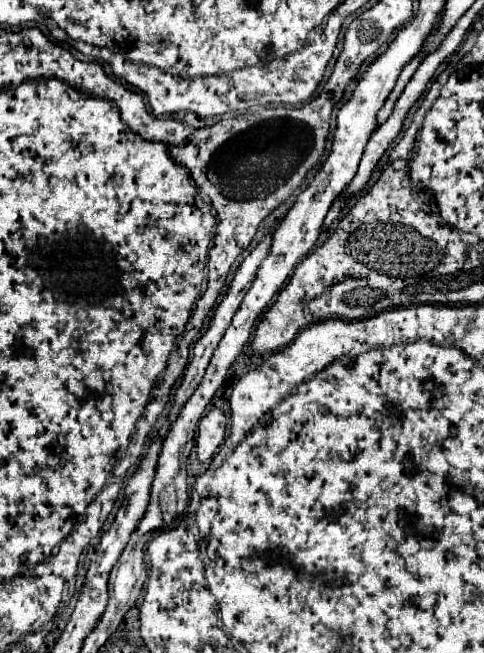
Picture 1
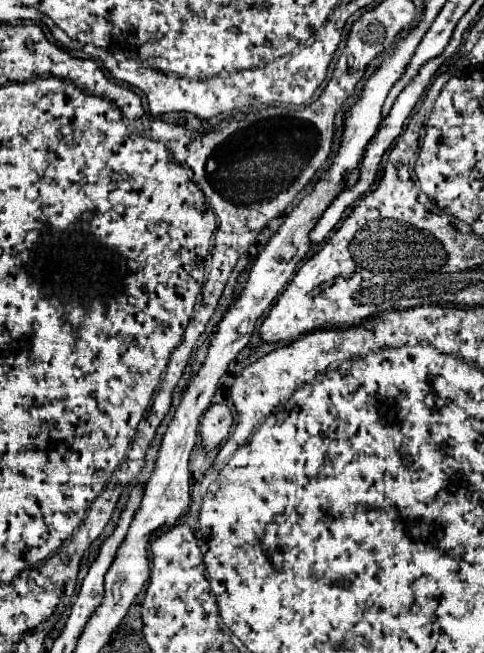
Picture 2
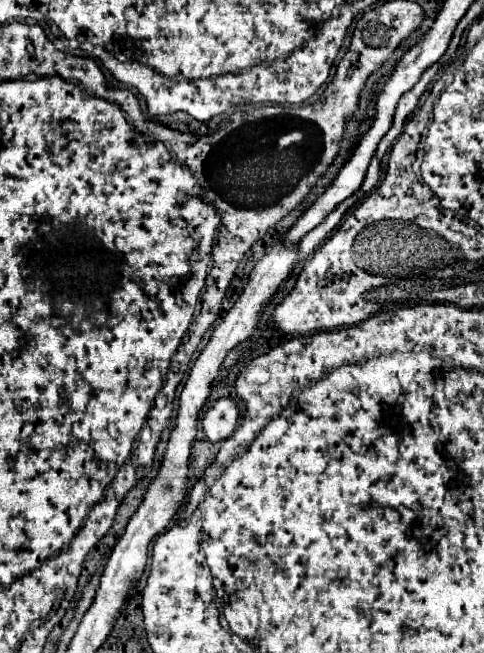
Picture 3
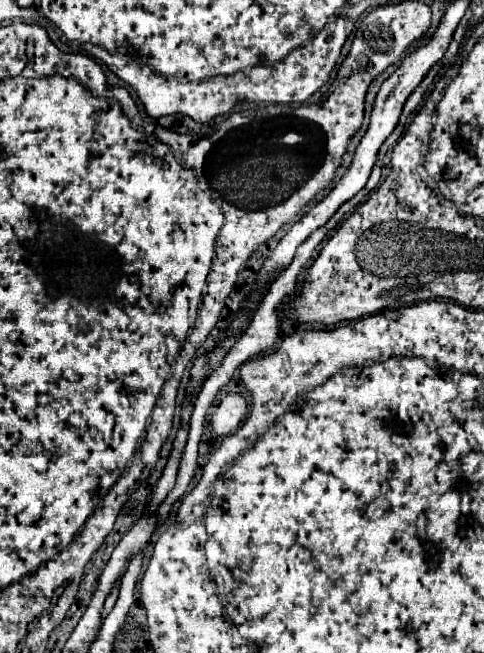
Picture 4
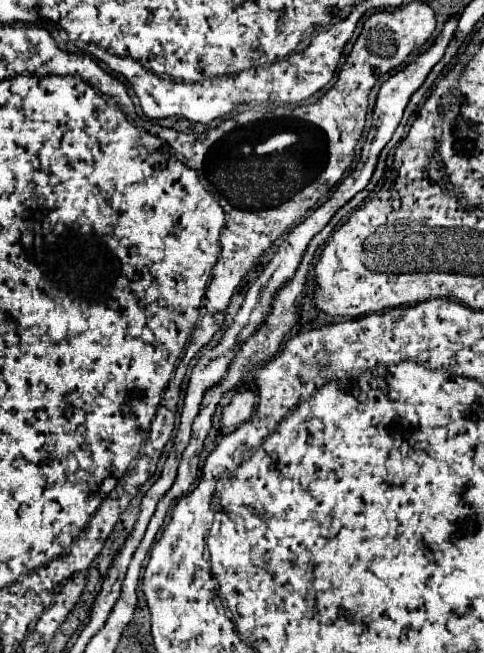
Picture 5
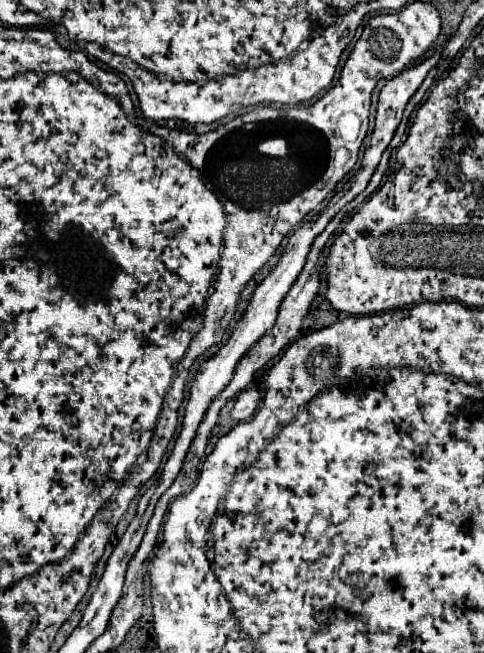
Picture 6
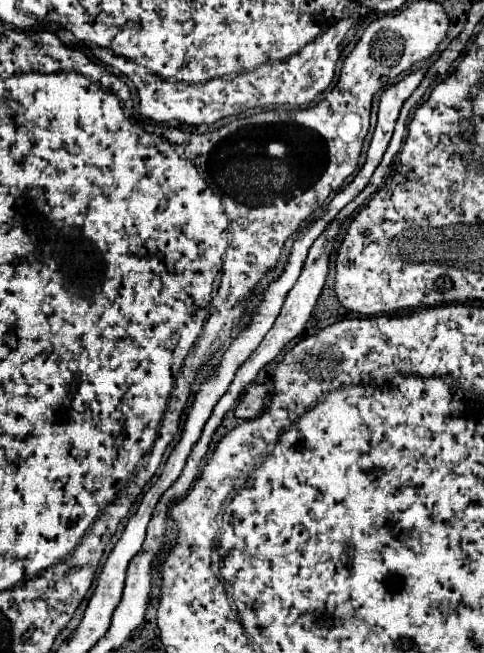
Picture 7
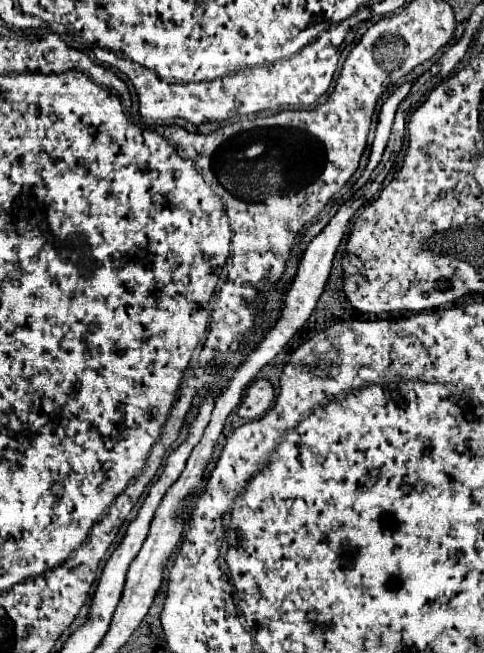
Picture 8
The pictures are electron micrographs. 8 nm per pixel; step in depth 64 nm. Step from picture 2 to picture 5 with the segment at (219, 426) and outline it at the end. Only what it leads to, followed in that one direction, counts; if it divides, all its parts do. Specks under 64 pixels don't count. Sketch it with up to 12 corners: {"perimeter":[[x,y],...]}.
{"perimeter":[[236,392],[222,410],[222,426],[234,430],[252,416],[256,396]]}

